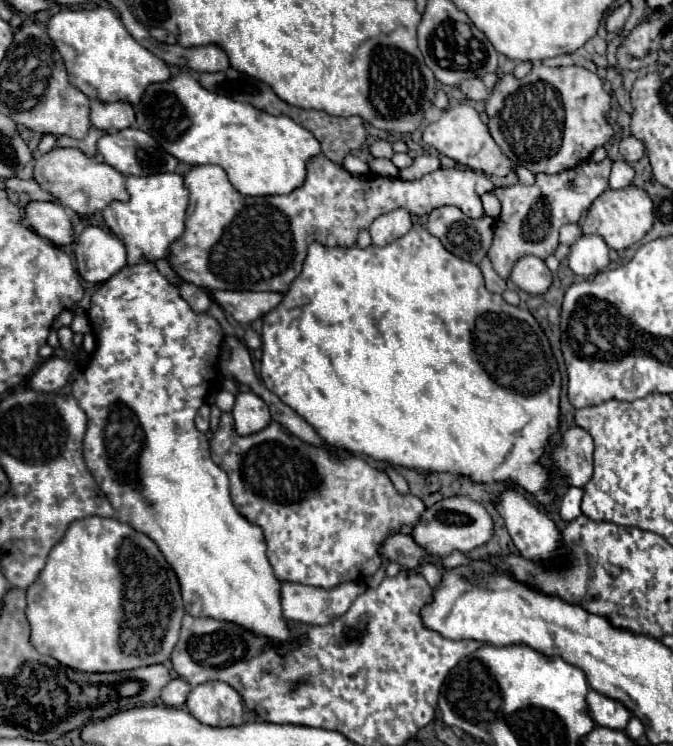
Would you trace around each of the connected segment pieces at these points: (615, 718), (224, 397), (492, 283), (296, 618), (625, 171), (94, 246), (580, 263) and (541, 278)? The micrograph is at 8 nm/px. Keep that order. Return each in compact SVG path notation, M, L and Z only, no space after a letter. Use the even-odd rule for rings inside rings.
M596 690L588 692L588 708L598 726L606 726L612 730L624 730L632 712L618 700L612 700Z
M226 390L218 392L218 396L216 396L216 406L218 406L222 412L232 410L232 406L234 406L234 394L230 394L230 392L226 392Z
M486 256L486 260L482 260L480 270L482 270L482 274L484 274L486 288L488 288L490 292L502 294L502 292L506 290L506 280L504 280L504 278L500 278L500 276L494 272L494 268L492 268L492 264L490 264L490 260L488 260L488 256Z
M344 582L332 590L306 584L280 584L282 616L292 622L326 624L344 614L354 598L366 590L366 582Z
M618 160L612 164L612 174L610 174L610 188L618 190L618 188L626 188L632 184L632 178L634 178L634 168L624 162L624 160Z
M88 226L76 240L76 268L86 282L100 284L126 266L126 246L112 232Z
M598 234L580 236L570 246L568 262L570 262L570 268L572 268L574 274L578 274L578 276L592 276L592 274L604 270L610 264L608 244Z
M522 256L514 264L510 280L528 294L544 294L552 284L552 274L542 258Z

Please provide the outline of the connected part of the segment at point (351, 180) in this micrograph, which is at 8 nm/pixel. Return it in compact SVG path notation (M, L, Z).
M322 152L306 162L306 180L290 194L276 196L244 196L228 180L220 166L204 164L194 166L186 176L184 184L190 192L190 204L184 220L184 234L170 244L168 264L172 270L190 284L210 288L210 290L254 290L254 292L278 292L284 294L292 280L300 274L306 250L312 242L326 246L354 246L360 228L368 228L378 216L388 214L396 208L406 208L410 214L422 216L430 214L440 206L456 206L470 218L482 218L484 214L480 196L492 192L494 184L484 172L462 170L462 168L438 168L422 176L420 180L400 180L400 178L356 178L342 166L326 160Z

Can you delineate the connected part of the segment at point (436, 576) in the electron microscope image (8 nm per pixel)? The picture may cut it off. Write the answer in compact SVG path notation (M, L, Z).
M426 564L426 566L420 566L420 568L416 568L416 572L420 572L434 588L438 588L438 584L442 582L442 574L440 574L440 570L436 568L436 566L432 566L432 564Z

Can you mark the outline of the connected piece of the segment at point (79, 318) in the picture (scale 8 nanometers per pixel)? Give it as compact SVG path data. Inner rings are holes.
M74 314L74 318L72 320L72 324L70 324L70 328L72 328L72 332L74 333L87 334L91 332L88 318L86 318L84 314Z

